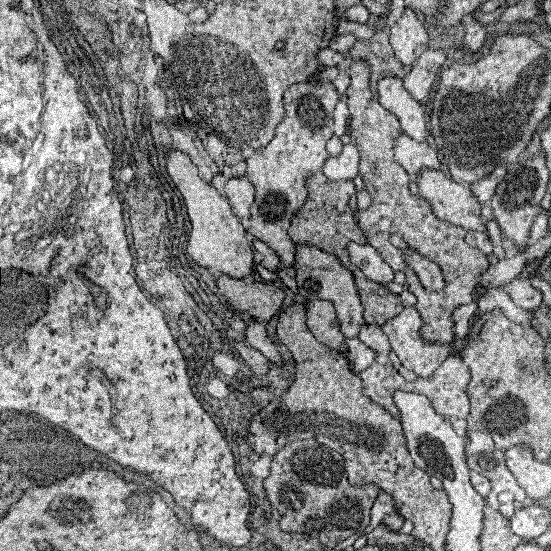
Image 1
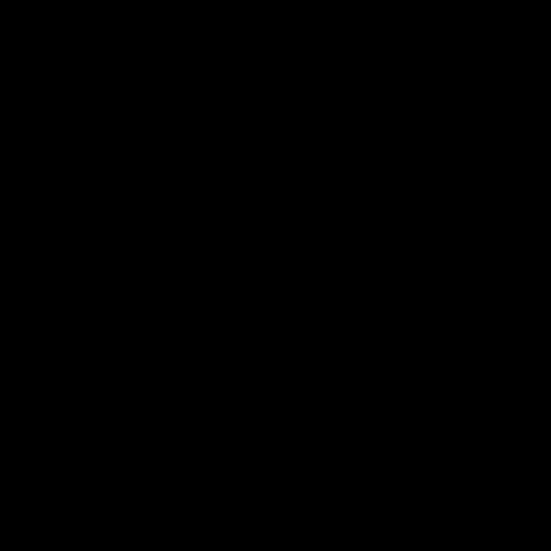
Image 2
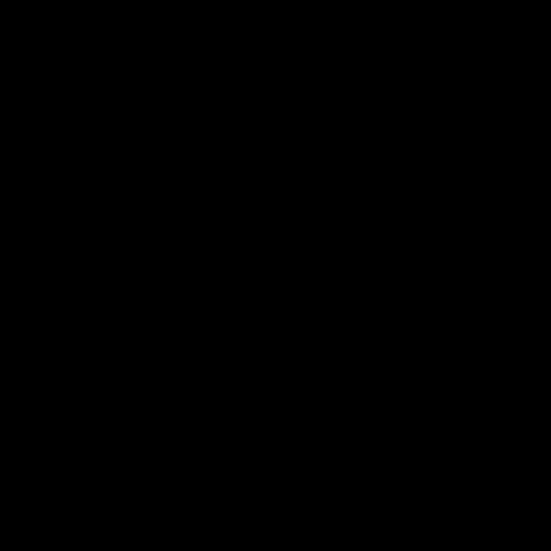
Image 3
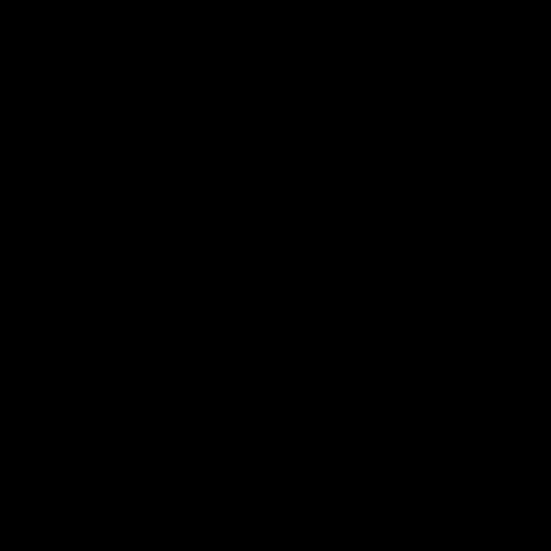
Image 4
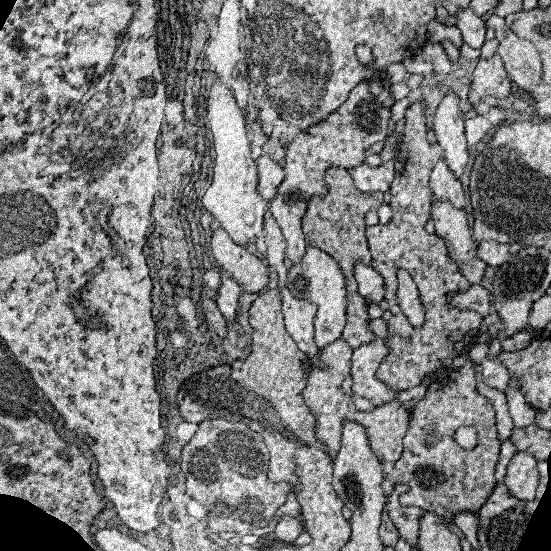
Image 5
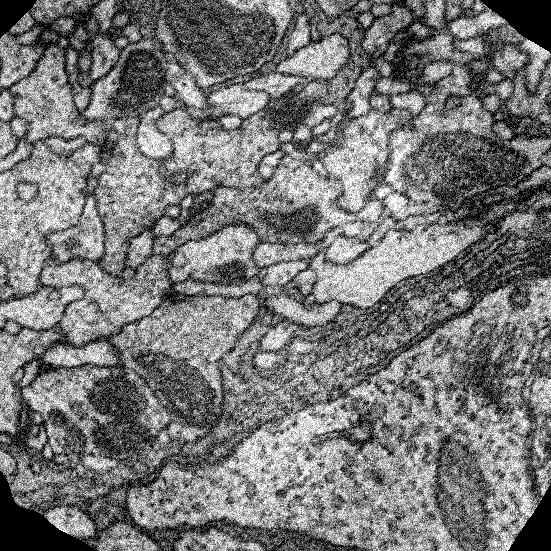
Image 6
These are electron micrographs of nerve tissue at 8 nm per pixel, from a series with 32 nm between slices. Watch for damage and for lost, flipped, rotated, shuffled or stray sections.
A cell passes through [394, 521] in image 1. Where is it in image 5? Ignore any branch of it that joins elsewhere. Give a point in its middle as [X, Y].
[290, 528]

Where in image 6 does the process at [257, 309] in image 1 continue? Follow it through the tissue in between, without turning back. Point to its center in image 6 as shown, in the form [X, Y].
[302, 312]

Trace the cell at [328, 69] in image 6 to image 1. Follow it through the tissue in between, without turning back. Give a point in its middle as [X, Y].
[395, 98]

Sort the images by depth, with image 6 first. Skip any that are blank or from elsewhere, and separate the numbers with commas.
6, 5, 1

